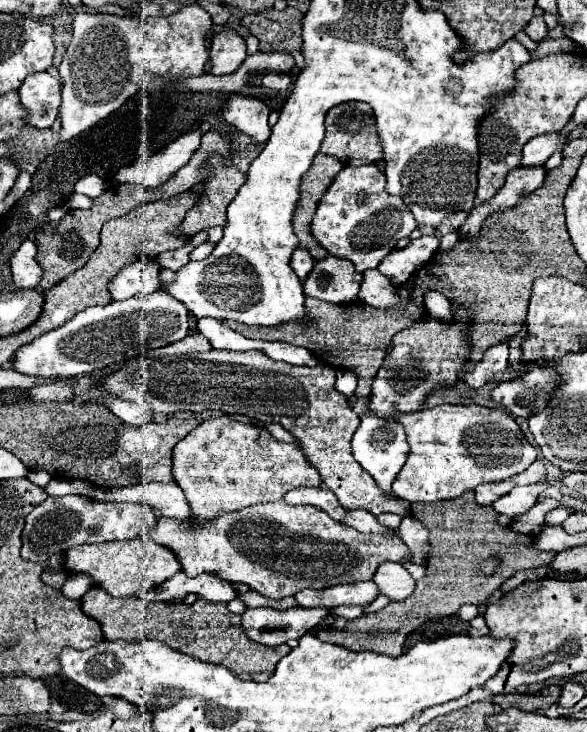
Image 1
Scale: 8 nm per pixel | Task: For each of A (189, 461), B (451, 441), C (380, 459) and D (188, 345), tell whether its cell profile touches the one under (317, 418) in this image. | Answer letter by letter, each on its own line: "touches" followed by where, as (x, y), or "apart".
A: touches (310, 464)
B: touches (405, 499)
C: touches (365, 469)
D: touches (178, 354)

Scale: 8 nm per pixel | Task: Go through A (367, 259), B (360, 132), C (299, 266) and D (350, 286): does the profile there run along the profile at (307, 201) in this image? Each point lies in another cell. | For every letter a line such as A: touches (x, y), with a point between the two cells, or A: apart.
A: touches (315, 213)
B: touches (332, 156)
C: touches (308, 252)
D: touches (322, 259)

